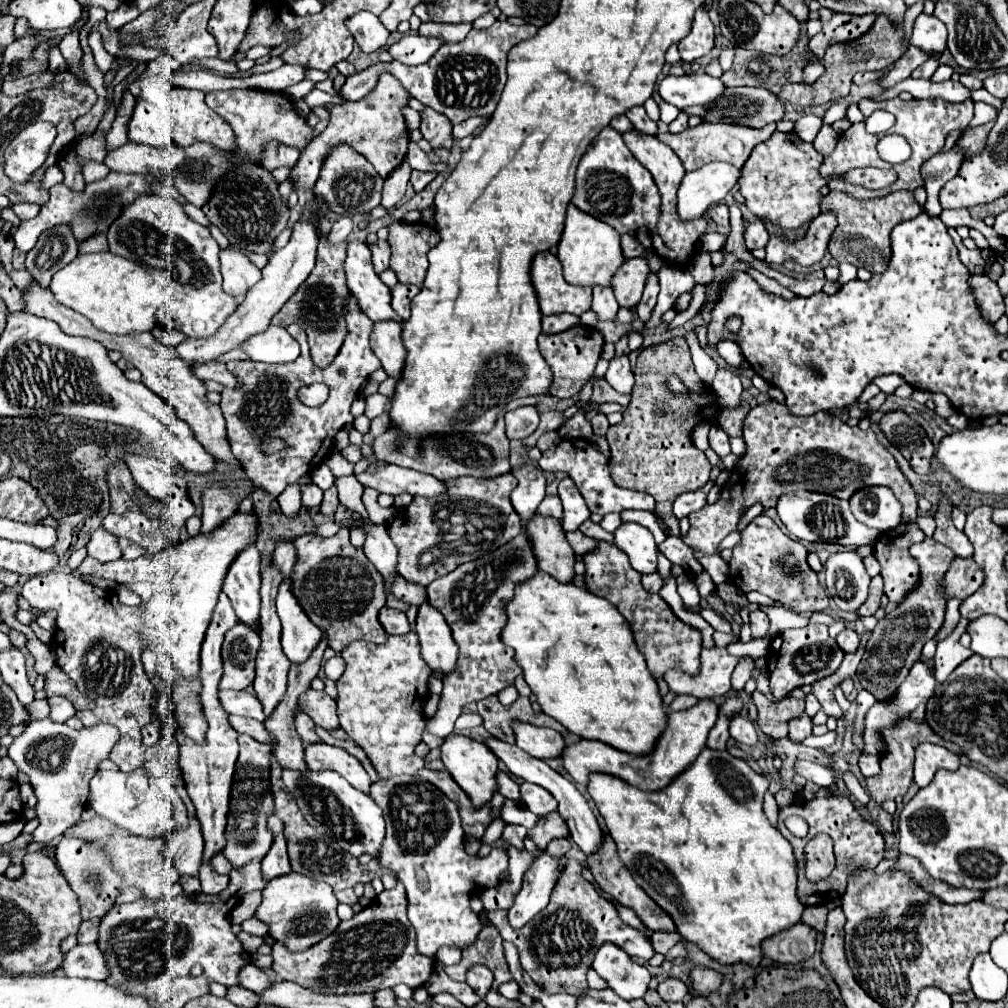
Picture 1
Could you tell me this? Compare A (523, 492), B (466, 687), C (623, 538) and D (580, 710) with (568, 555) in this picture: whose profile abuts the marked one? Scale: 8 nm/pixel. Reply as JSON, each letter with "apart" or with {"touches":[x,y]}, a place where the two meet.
{"A":{"touches":[530,519]},"B":{"touches":[532,548]},"C":"apart","D":{"touches":[553,577]}}

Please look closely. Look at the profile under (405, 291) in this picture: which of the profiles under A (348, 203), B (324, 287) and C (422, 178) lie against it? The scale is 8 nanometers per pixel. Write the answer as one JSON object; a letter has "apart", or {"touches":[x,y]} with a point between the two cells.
{"A":"apart","B":"apart","C":"apart"}

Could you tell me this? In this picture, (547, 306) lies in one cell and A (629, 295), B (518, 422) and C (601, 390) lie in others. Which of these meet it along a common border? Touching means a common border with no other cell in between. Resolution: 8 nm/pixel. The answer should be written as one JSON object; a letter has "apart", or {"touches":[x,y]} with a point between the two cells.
{"A":"apart","B":"apart","C":"apart"}

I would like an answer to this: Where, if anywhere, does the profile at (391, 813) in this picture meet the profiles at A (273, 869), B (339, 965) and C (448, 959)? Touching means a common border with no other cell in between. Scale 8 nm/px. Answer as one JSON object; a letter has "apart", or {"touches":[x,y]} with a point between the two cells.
{"A":"apart","B":{"touches":[410,921]},"C":{"touches":[448,946]}}

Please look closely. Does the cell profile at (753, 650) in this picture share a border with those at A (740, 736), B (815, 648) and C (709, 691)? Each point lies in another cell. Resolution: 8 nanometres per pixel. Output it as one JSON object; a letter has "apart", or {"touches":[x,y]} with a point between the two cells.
{"A":"apart","B":{"touches":[768,649]},"C":{"touches":[731,653]}}

